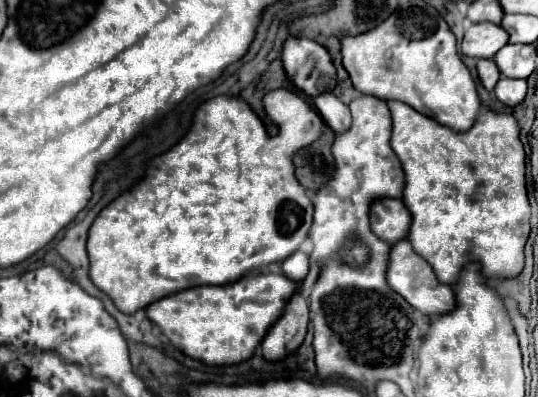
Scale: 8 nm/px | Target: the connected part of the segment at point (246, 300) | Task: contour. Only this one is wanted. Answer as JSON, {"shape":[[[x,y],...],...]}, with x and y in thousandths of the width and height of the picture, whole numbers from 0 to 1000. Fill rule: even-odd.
{"shape":[[[591,665],[576,670],[572,700],[561,715],[543,715],[528,690],[468,690],[468,695],[450,695],[446,705],[416,720],[361,720],[353,730],[338,730],[316,746],[305,746],[279,771],[268,776],[271,796],[297,821],[305,846],[335,877],[342,892],[375,907],[383,917],[439,917],[450,907],[461,907],[472,887],[472,877],[483,866],[483,856],[494,846],[494,831],[509,816],[509,806],[520,801],[539,741],[546,741],[554,725],[572,730],[591,700]]]}

